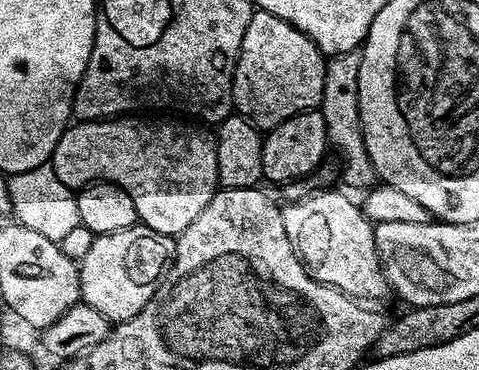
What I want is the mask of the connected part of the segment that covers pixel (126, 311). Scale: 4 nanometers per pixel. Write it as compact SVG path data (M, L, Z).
M143 224L122 232L95 235L86 256L78 259L82 302L100 312L112 324L138 316L138 312L146 308L150 296L154 296L173 249L174 242L169 235L154 232Z

